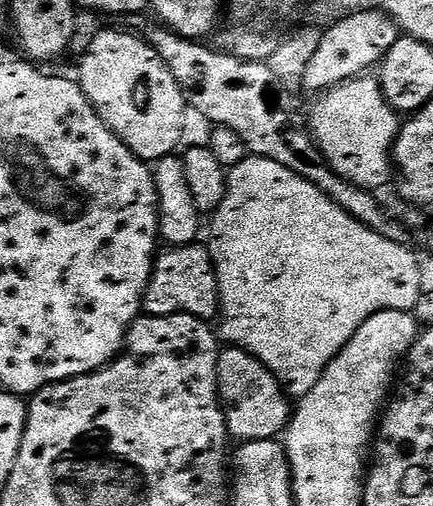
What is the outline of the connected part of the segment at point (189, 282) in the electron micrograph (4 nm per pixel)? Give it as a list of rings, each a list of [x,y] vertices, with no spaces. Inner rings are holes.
[[[207,245],[174,246],[157,253],[152,267],[152,279],[144,293],[142,307],[145,315],[157,318],[171,314],[189,314],[195,318],[212,320],[220,313],[220,289],[216,279],[216,266]]]

